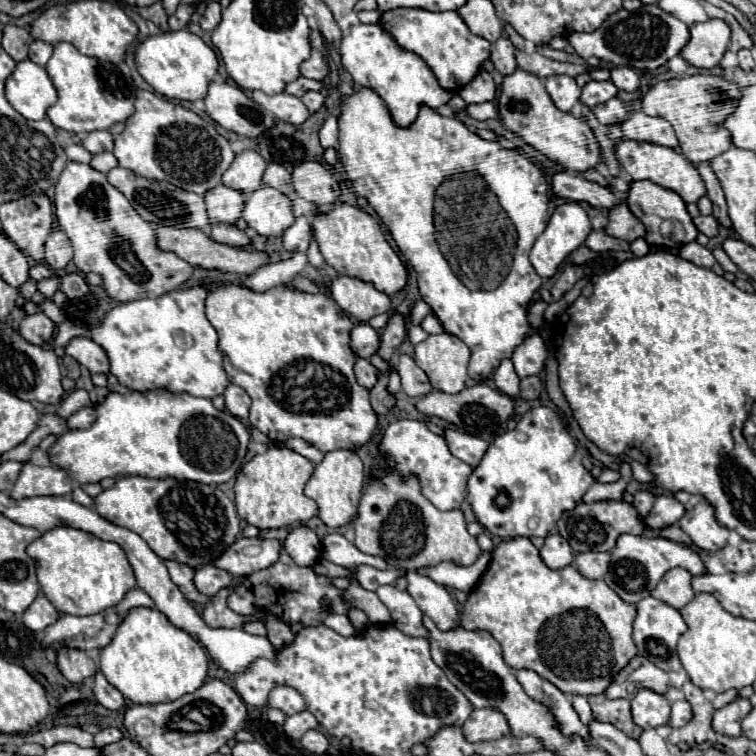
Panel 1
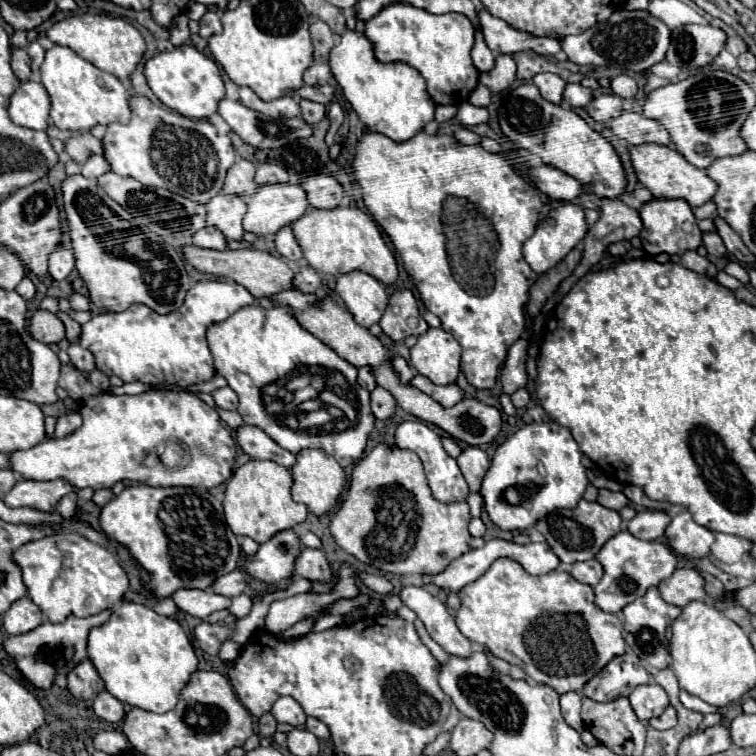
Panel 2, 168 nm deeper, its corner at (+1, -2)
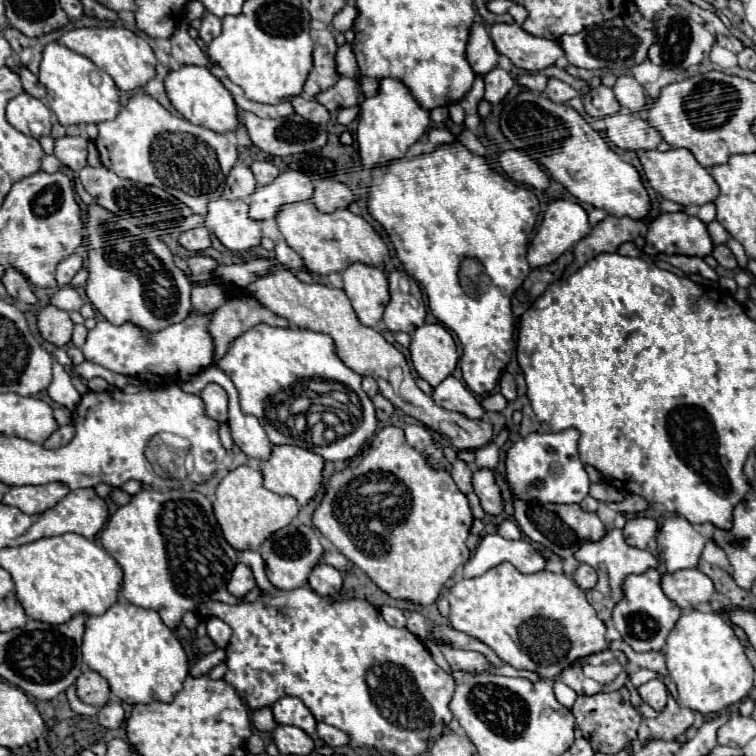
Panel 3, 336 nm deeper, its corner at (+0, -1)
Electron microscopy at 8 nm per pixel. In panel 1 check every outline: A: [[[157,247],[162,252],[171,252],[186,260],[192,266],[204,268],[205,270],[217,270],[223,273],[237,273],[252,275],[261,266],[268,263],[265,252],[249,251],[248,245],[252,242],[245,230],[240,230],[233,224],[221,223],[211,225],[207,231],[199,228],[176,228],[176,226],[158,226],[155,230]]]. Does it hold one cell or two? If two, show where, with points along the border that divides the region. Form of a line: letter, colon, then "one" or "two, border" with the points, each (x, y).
A: two, border (208, 232), (217, 241), (246, 248)

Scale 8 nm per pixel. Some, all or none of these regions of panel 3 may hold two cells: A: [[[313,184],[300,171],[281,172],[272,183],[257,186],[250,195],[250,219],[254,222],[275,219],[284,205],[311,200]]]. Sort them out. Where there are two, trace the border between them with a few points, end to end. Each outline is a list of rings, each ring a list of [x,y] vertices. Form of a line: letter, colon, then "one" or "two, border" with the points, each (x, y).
A: one

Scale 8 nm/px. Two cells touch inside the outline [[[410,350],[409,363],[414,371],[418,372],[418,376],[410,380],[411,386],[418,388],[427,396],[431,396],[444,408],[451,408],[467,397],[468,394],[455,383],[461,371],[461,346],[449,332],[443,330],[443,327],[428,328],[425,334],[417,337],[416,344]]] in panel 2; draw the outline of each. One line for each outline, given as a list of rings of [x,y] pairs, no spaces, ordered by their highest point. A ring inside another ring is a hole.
[[[443,327],[428,328],[410,350],[409,363],[418,375],[438,385],[457,381],[461,371],[461,346]]]
[[[421,375],[415,376],[413,380],[410,380],[410,385],[418,388],[427,396],[431,396],[433,400],[444,408],[455,406],[468,395],[456,383],[447,385],[433,384],[429,378]]]

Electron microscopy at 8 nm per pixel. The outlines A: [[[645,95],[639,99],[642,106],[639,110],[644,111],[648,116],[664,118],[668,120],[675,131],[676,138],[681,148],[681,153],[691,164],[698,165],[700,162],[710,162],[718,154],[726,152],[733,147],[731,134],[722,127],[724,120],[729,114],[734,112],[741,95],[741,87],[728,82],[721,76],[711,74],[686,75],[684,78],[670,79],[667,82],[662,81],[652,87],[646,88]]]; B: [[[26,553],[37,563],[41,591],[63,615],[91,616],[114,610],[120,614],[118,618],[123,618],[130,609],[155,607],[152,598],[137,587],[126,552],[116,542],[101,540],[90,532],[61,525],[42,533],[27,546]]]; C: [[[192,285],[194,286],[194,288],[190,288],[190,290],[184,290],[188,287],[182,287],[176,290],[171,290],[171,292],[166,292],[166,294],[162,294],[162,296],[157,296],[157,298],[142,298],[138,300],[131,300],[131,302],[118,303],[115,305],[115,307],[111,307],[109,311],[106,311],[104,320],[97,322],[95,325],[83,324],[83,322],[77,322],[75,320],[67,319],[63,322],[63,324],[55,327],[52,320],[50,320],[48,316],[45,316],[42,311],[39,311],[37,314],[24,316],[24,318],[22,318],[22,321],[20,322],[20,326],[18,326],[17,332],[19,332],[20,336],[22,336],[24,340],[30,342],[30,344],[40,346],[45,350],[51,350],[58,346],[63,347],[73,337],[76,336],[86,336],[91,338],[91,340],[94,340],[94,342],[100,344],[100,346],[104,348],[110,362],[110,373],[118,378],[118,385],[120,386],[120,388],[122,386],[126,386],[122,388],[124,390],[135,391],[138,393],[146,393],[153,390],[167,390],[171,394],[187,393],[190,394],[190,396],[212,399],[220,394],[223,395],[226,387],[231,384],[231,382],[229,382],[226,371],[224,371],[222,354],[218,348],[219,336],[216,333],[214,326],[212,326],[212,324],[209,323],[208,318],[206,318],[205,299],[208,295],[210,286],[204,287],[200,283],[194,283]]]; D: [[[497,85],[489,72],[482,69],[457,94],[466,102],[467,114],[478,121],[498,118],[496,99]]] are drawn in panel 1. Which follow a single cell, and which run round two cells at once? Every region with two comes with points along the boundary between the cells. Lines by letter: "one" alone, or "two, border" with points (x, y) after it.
A: one
B: two, border (136, 587), (130, 589), (114, 609)
C: two, border (56, 327), (51, 340), (45, 342), (41, 347)
D: two, border (495, 102), (489, 100), (469, 103), (467, 105)

